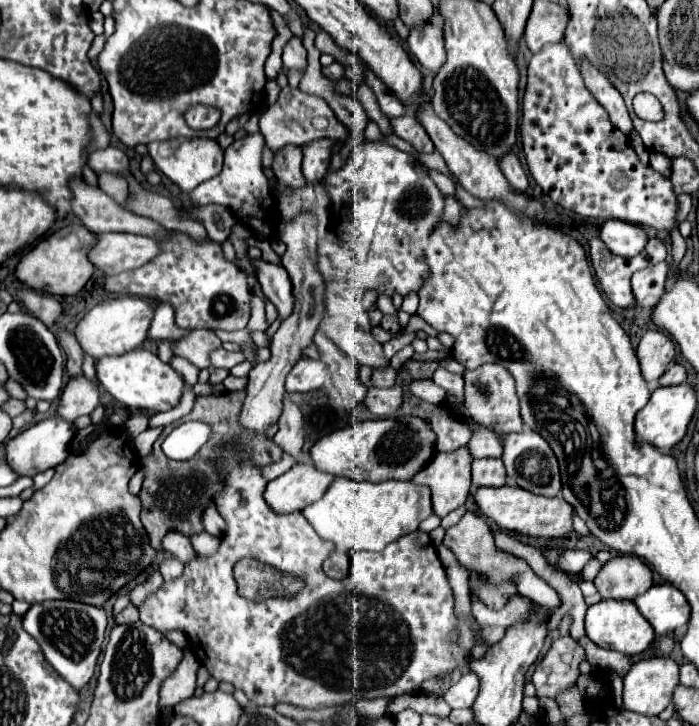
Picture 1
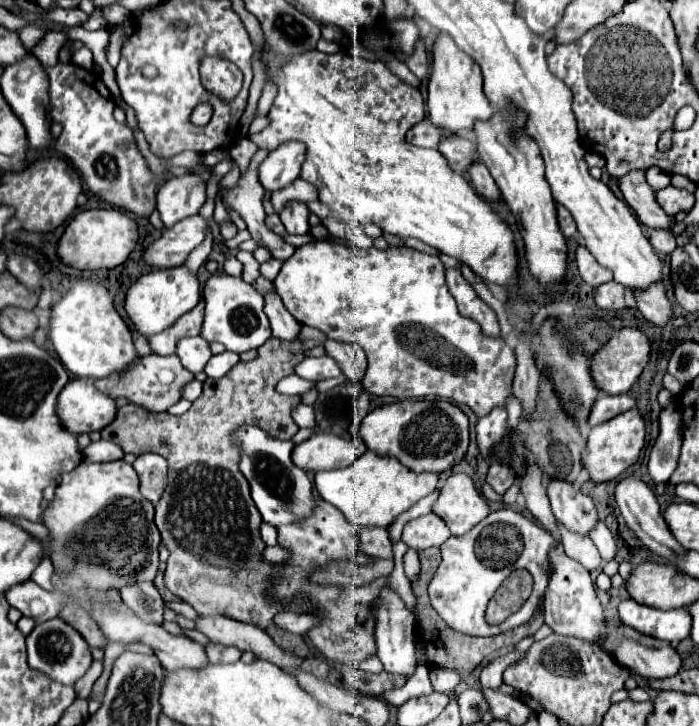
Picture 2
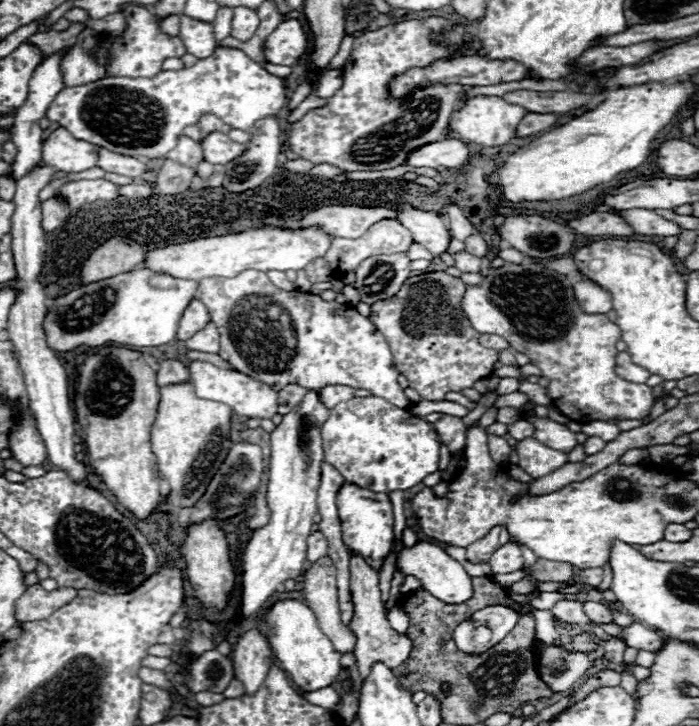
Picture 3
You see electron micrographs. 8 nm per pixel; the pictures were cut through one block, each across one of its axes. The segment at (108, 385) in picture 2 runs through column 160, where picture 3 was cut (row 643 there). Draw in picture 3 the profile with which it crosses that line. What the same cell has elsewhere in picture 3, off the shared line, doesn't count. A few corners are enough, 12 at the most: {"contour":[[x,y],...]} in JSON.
{"contour":[[350,554],[356,666],[400,666],[410,638],[390,628],[378,572]]}

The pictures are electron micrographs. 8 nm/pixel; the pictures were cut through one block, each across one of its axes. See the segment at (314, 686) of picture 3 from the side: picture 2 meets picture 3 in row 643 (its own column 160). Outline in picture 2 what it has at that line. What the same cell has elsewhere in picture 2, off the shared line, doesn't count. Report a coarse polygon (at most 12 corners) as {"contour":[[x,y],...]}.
{"contour":[[186,266],[142,274],[126,292],[140,334],[172,326],[200,302]]}

